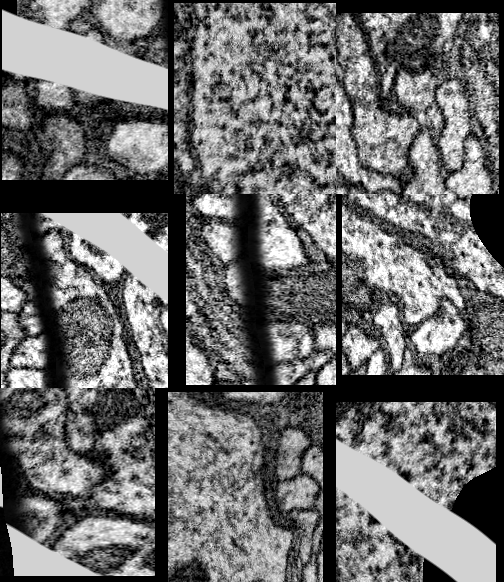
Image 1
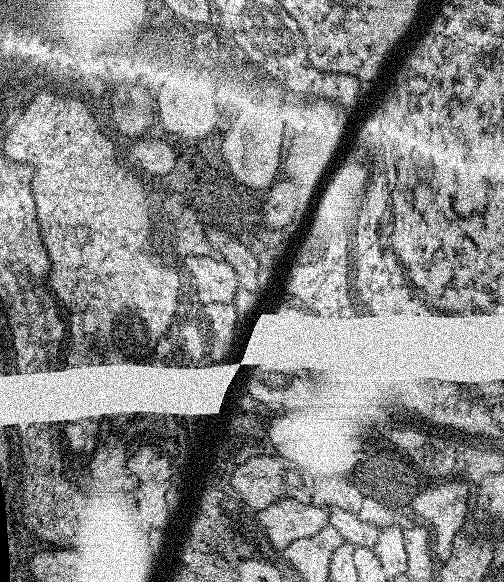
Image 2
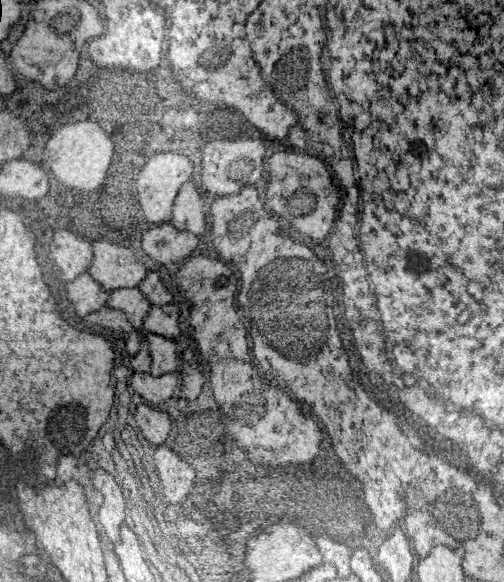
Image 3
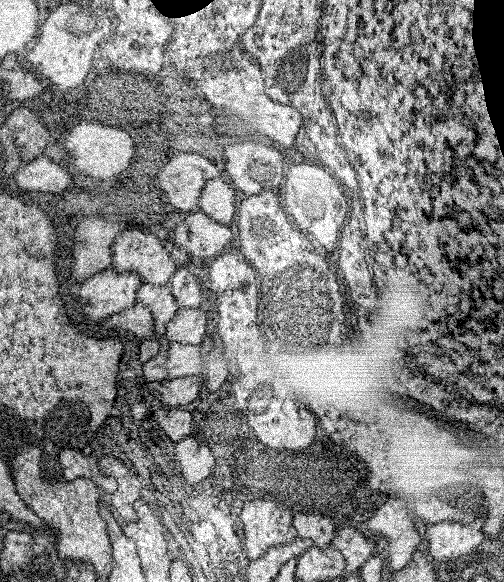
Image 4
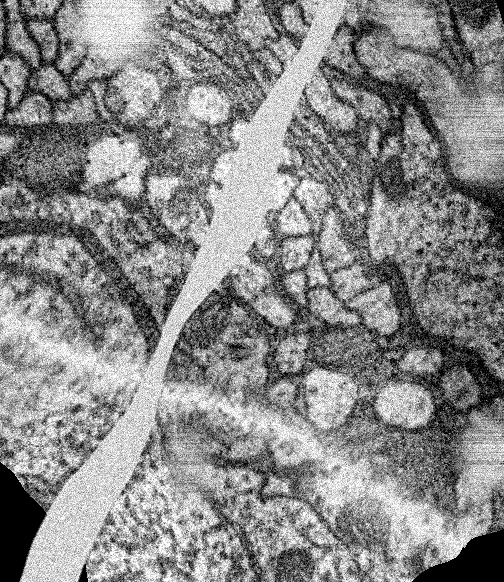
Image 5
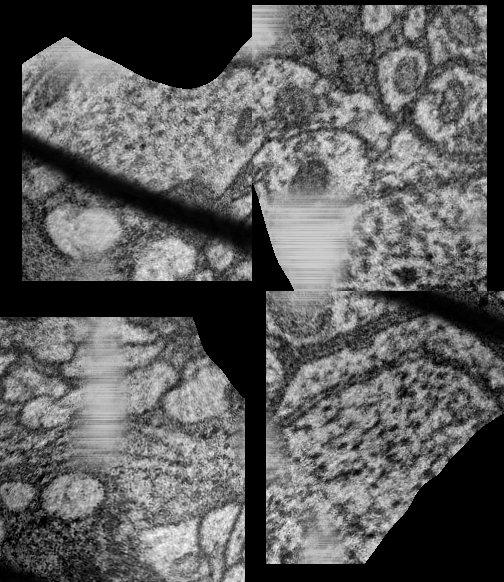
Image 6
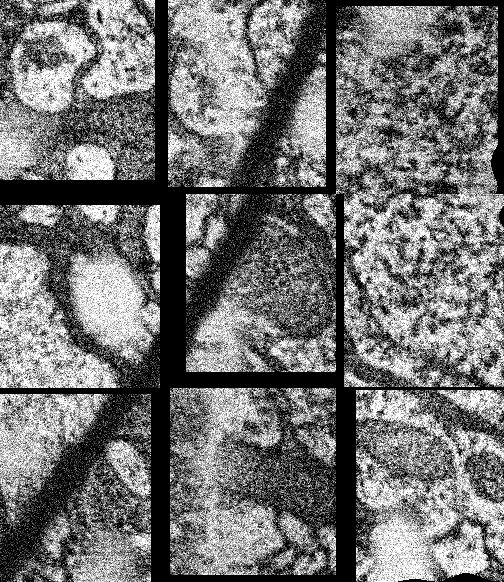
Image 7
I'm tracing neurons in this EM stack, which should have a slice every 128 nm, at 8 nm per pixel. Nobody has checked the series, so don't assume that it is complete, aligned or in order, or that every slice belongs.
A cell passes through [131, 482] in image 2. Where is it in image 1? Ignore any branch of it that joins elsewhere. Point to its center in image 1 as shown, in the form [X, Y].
[417, 89]

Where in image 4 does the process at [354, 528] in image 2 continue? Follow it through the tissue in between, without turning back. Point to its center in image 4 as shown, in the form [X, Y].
[320, 564]

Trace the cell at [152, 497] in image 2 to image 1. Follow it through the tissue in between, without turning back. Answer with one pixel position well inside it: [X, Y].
[450, 94]

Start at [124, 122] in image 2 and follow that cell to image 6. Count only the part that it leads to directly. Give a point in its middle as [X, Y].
[40, 183]

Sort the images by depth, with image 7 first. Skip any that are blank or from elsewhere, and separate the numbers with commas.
7, 3, 4, 1, 6, 5, 2

